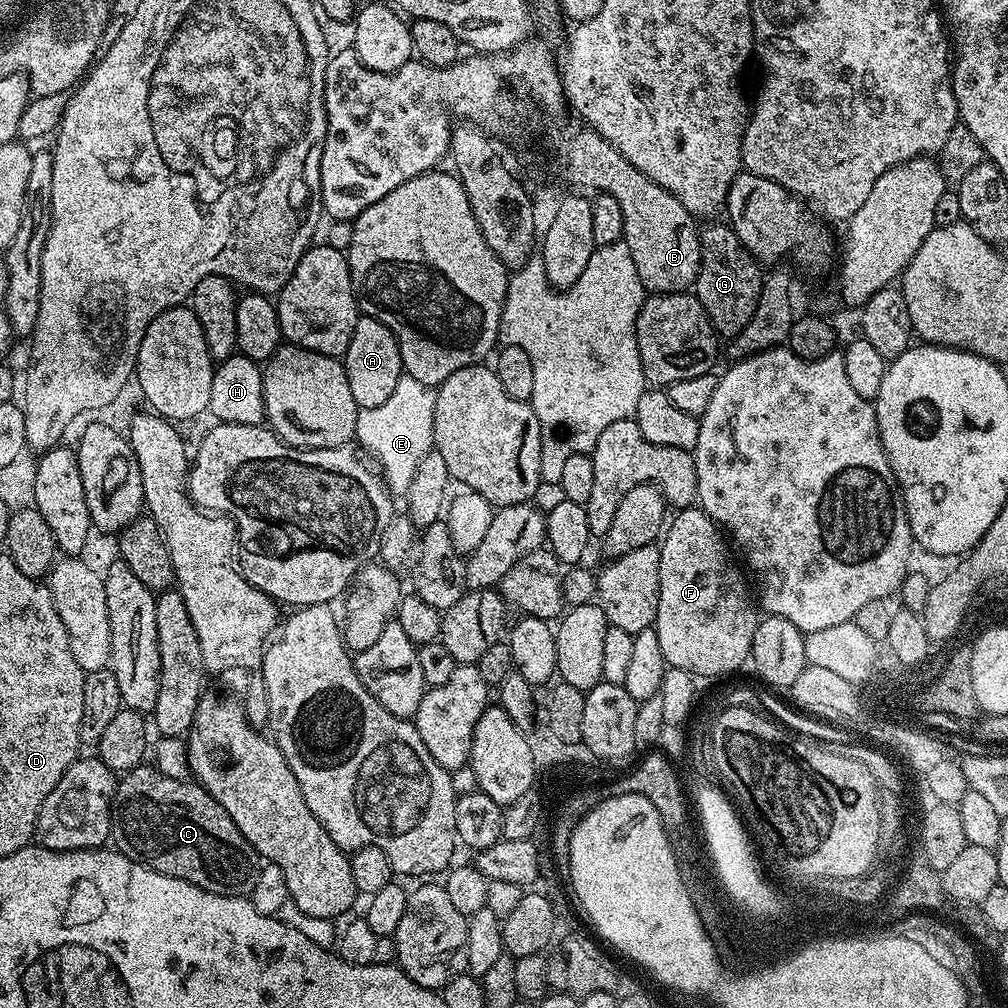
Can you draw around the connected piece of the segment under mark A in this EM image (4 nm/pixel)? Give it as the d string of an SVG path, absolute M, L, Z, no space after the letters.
M361 315L357 319L350 346L344 351L342 363L346 378L350 378L350 391L354 394L354 402L359 408L382 406L382 402L390 398L394 386L398 386L398 378L404 372L396 335L373 316Z

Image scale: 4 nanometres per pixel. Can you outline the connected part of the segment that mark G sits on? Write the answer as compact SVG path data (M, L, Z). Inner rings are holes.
M716 222L705 223L708 225L705 228L703 225L699 229L700 269L696 275L694 294L702 302L702 306L710 318L710 322L716 328L717 333L721 337L735 338L742 330L742 326L746 326L746 322L750 322L750 314L754 314L754 306L758 306L762 283L762 268L756 257L746 250L746 246L738 238L738 234L734 234L732 227L724 222L721 222L721 224L712 223Z

